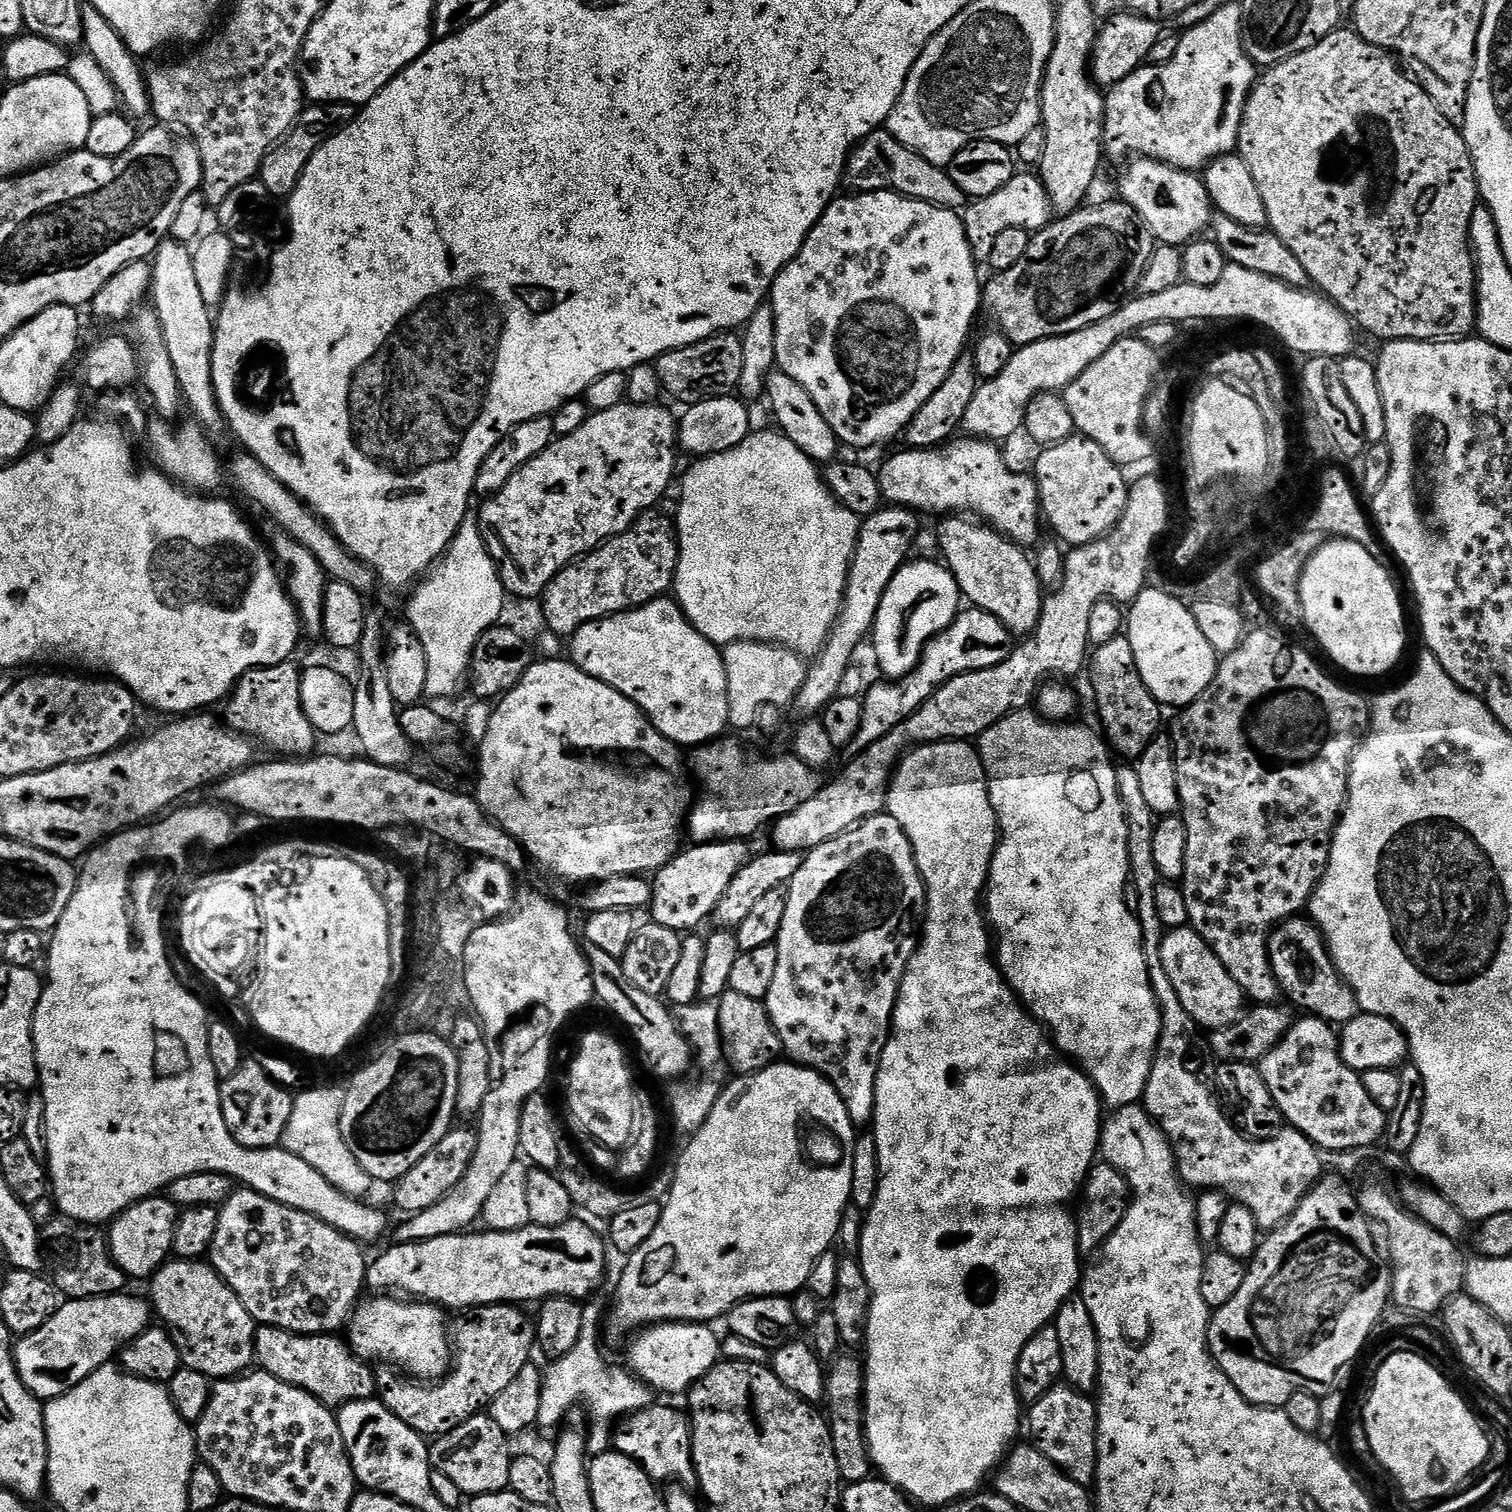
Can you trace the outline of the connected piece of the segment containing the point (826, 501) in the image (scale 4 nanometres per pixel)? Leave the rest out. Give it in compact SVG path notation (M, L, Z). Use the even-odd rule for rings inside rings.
M776 430L751 433L738 446L697 459L693 464L696 465L685 474L684 481L680 484L680 509L674 515L676 538L680 545L674 599L684 611L684 616L694 626L694 630L698 630L698 634L702 634L717 646L736 644L740 640L759 640L761 644L778 644L782 648L789 648L801 658L815 657L828 641L832 623L836 621L844 601L850 562L860 533L861 517L854 515L850 509L834 499L832 491L824 483L816 461L802 454L802 450L798 450L798 446L790 442L790 438Z

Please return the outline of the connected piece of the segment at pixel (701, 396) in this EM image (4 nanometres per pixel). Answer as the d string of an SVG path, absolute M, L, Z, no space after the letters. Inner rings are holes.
M735 331L717 332L715 336L694 342L685 348L664 352L654 361L660 387L684 406L691 406L719 396L731 396L742 378L742 342Z

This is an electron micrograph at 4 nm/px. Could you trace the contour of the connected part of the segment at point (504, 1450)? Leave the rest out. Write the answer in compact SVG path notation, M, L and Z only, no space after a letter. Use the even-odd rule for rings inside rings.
M488 1414L471 1416L462 1426L450 1430L445 1436L431 1441L432 1467L446 1474L465 1497L502 1492L510 1482L510 1466L514 1455L508 1449L509 1437Z

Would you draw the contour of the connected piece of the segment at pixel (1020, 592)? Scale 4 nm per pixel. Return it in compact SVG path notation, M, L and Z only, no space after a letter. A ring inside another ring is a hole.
M952 514L941 520L944 521L936 536L940 539L940 552L944 555L942 560L956 579L961 597L971 607L994 614L994 618L998 618L998 622L1002 622L1013 637L1027 637L1040 624L1045 598L1036 565L1029 553L1027 556L1024 553L1027 551L1021 545L983 522L960 514Z

